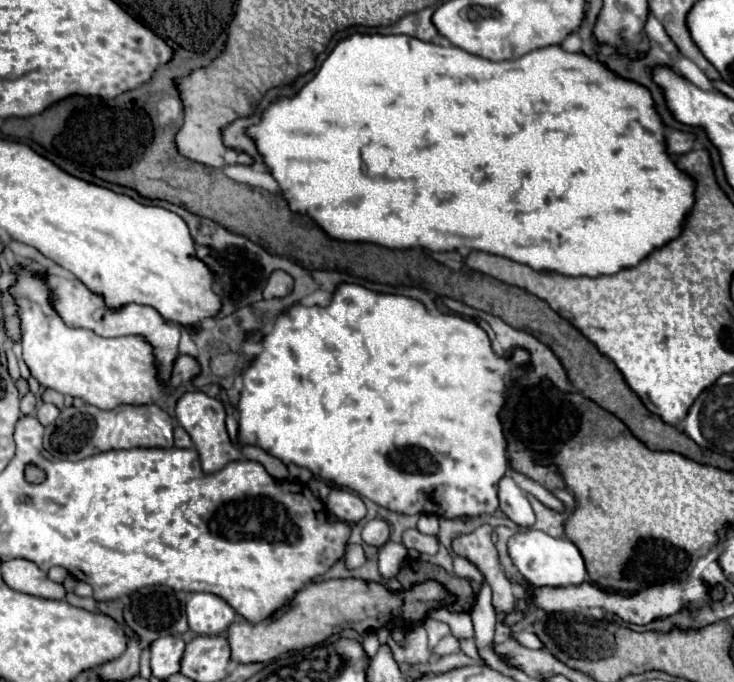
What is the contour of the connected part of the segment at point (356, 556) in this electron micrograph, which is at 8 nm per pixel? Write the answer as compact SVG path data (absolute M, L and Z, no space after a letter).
M348 545L348 549L346 549L346 565L348 567L362 567L366 563L366 555L364 555L364 551L362 551L362 547L360 545Z

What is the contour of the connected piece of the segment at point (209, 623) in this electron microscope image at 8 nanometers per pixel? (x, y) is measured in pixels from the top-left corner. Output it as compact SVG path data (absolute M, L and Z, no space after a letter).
M192 593L186 603L188 625L198 635L220 635L232 625L236 613L220 597L212 593Z

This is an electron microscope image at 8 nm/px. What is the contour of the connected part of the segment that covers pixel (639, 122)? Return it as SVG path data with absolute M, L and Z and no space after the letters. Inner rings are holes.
M350 35L348 39L340 41L334 51L328 55L328 59L322 63L320 71L316 73L316 77L306 83L302 87L302 91L292 97L292 99L278 99L276 103L272 103L264 115L262 115L262 121L254 127L248 129L250 137L254 137L256 145L258 145L258 151L262 153L266 165L270 167L274 179L282 185L282 197L290 203L290 209L296 209L300 213L306 213L310 215L330 237L334 239L340 239L340 241L368 241L368 243L376 243L376 245L382 245L382 247L388 247L388 249L410 249L410 247L424 247L424 249L430 249L430 251L456 251L460 247L472 247L476 251L484 251L484 253L492 253L492 255L502 255L502 257L508 257L516 263L524 263L536 271L556 271L556 273L562 273L562 275L570 275L570 277L580 277L580 275L586 275L586 277L600 277L600 275L612 275L612 273L618 273L622 269L628 269L628 267L636 267L640 261L644 261L644 257L648 257L652 251L668 245L668 241L674 241L678 235L680 235L680 229L682 225L686 223L686 217L688 213L692 211L694 207L694 191L696 191L696 181L684 173L668 155L666 151L666 137L664 137L664 125L662 125L662 119L656 111L656 105L650 97L650 89L636 83L636 81L630 81L630 79L624 79L620 77L618 73L610 71L606 67L606 63L602 61L596 61L584 53L568 53L564 51L560 45L552 45L552 47L542 47L542 49L536 49L536 51L530 51L526 53L524 57L520 59L512 59L512 61L490 61L490 59L484 59L484 57L478 57L478 55L472 55L460 47L442 47L442 45L434 45L434 43L424 43L416 37L408 37L408 35Z

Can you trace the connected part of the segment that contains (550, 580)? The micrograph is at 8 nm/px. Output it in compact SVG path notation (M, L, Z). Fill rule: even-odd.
M528 529L524 533L516 533L508 541L508 551L510 551L514 565L522 573L522 577L526 577L536 587L540 585L546 585L546 587L582 585L588 579L584 557L570 539L558 539L558 537L550 537L536 529Z

